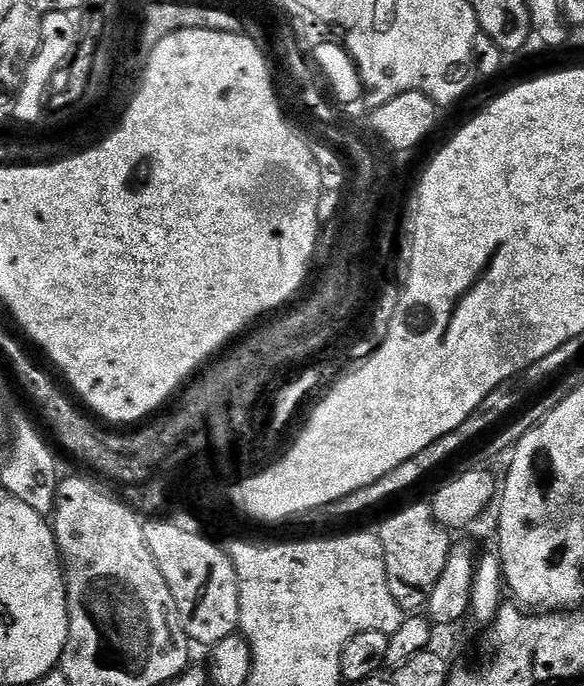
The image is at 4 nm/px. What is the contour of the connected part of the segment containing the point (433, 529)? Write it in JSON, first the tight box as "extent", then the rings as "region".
{"extent":[378,503,454,614],"region":[[[427,503],[412,504],[386,517],[378,527],[378,535],[394,602],[398,602],[398,606],[408,614],[423,609],[430,598],[430,590],[434,590],[438,578],[442,576],[442,566],[446,566],[446,558],[454,543],[453,537],[448,537],[451,536],[449,529],[437,522]]]}

